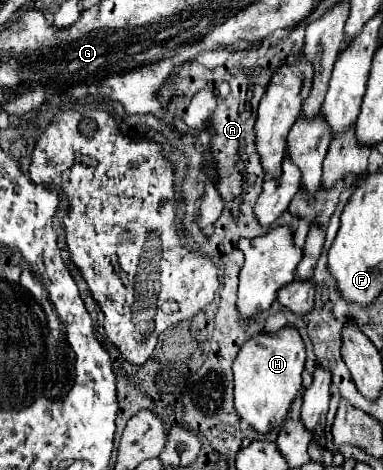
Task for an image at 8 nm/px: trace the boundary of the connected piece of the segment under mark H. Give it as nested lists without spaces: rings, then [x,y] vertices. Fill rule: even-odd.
[[[293,327],[279,329],[271,335],[255,335],[243,343],[235,363],[235,411],[241,421],[259,433],[283,425],[293,399],[301,393],[301,373],[305,367],[305,345]]]

